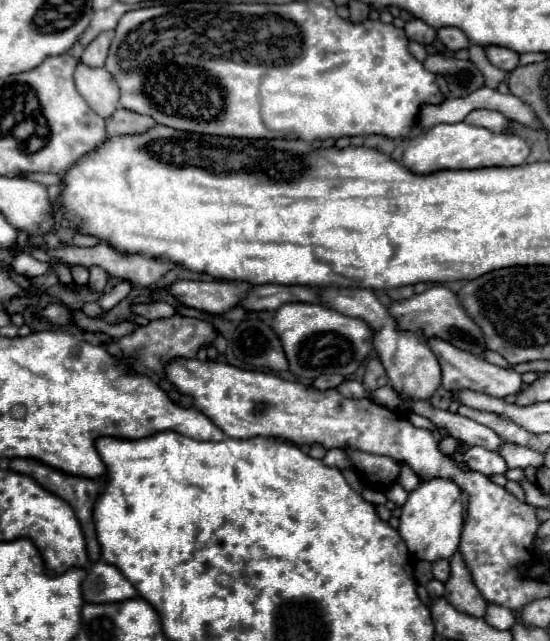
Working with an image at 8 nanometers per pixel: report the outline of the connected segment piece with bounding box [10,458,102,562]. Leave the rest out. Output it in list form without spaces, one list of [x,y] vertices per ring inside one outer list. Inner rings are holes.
[[[12,458],[10,460],[10,468],[14,472],[20,474],[28,474],[32,478],[36,478],[36,482],[40,482],[40,486],[44,486],[46,490],[52,490],[52,494],[64,498],[74,510],[76,510],[76,518],[84,530],[84,538],[86,538],[86,546],[88,546],[88,556],[92,562],[100,560],[100,546],[96,540],[96,532],[94,532],[94,522],[92,522],[92,508],[94,508],[94,500],[98,498],[98,494],[102,492],[102,482],[100,480],[92,480],[92,478],[82,478],[82,476],[72,476],[66,472],[60,472],[56,468],[50,468],[46,464],[42,464],[40,460],[32,460],[32,458]]]

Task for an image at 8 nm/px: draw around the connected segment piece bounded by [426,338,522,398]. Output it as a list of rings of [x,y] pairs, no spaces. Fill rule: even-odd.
[[[428,338],[426,342],[428,342],[430,350],[436,354],[440,366],[442,366],[442,386],[446,390],[454,392],[454,390],[460,390],[460,388],[470,388],[470,390],[492,394],[492,396],[498,396],[498,398],[504,398],[508,394],[518,394],[520,392],[522,378],[514,370],[506,370],[506,368],[494,366],[494,364],[486,362],[484,358],[468,354],[468,352],[452,346],[450,342],[440,340],[440,338]]]

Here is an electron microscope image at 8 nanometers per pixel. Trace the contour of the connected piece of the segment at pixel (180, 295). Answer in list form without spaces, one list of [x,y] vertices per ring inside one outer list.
[[[176,280],[170,284],[168,292],[184,306],[210,312],[210,314],[222,314],[236,306],[236,298],[248,290],[250,284],[234,284],[234,282],[222,282],[222,280]]]

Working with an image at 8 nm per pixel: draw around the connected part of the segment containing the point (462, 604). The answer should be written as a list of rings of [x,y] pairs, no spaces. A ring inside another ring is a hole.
[[[460,550],[450,558],[450,578],[444,584],[444,598],[460,612],[482,618],[486,612],[486,600],[476,588],[472,574],[460,554]]]

